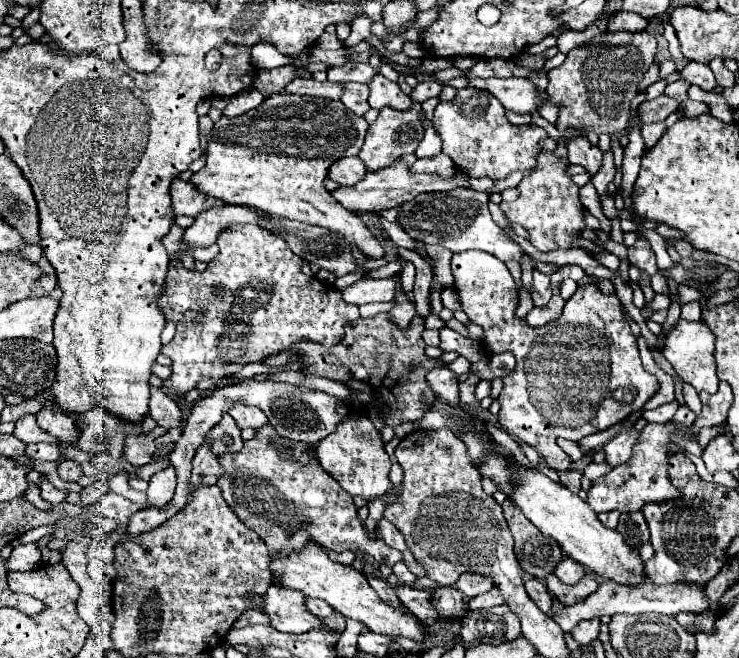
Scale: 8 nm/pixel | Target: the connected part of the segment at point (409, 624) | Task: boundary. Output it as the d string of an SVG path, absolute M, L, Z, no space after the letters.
M306 544L306 548L302 552L296 554L278 554L280 558L276 558L272 562L272 572L274 576L280 580L280 584L284 588L294 588L300 590L302 594L306 594L308 598L322 598L326 600L336 612L340 612L344 618L352 618L362 622L370 632L376 634L384 634L390 636L392 640L404 636L416 642L424 642L426 640L426 630L422 626L422 622L410 614L404 612L400 608L390 606L388 602L384 602L368 584L366 576L358 570L354 570L352 566L344 566L338 562L332 562L328 558L326 552L322 552L320 548L314 548L314 544Z

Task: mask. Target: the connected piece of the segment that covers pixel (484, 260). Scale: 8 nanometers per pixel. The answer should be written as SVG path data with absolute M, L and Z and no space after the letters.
M478 250L460 252L452 256L452 274L456 280L454 288L460 296L462 310L466 312L470 322L484 328L482 350L486 354L512 352L516 358L516 368L510 372L510 376L502 378L504 388L498 396L498 422L508 434L536 448L548 468L556 472L570 468L570 460L564 460L564 452L556 442L560 436L578 442L588 434L608 430L628 418L638 408L644 408L644 404L654 396L658 380L642 368L638 344L628 322L624 320L618 296L602 294L598 288L598 278L584 276L582 280L578 280L578 288L574 296L564 304L560 318L546 324L544 328L532 328L526 320L516 318L518 292L514 278L510 276L502 260Z

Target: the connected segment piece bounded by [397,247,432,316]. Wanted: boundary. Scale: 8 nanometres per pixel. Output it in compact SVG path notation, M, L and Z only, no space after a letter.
M397 247L398 254L411 261L416 269L414 282L414 296L416 296L416 312L418 316L428 316L428 288L432 282L432 266L419 254L406 248Z

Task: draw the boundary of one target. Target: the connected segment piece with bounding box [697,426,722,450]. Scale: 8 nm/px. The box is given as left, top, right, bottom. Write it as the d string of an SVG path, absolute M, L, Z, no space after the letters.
M704 427L700 429L697 442L704 450L708 443L722 433L720 427Z

